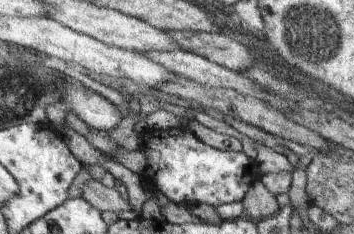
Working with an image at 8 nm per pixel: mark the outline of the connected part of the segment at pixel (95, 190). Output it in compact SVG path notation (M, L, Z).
M92 178L81 186L81 197L101 212L110 210L118 214L119 211L131 209L128 200L120 197L116 187L109 189Z

